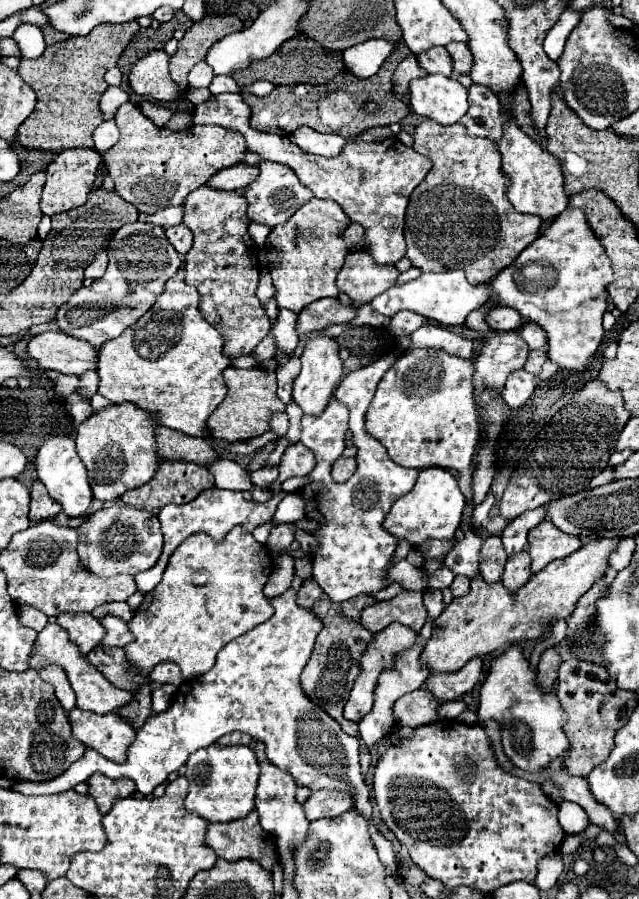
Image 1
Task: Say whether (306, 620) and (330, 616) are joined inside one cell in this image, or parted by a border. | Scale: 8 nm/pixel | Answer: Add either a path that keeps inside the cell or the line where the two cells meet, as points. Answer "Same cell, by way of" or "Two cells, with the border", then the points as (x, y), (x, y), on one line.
Two cells, with the border (298, 594), (297, 600), (300, 607), (310, 608), (315, 613), (315, 616), (318, 616), (321, 622), (323, 622), (323, 629), (318, 633), (314, 647)

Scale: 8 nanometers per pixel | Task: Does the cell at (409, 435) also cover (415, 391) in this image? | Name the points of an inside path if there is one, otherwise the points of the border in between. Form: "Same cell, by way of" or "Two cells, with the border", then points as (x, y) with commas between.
Same cell, by way of (406, 425)

